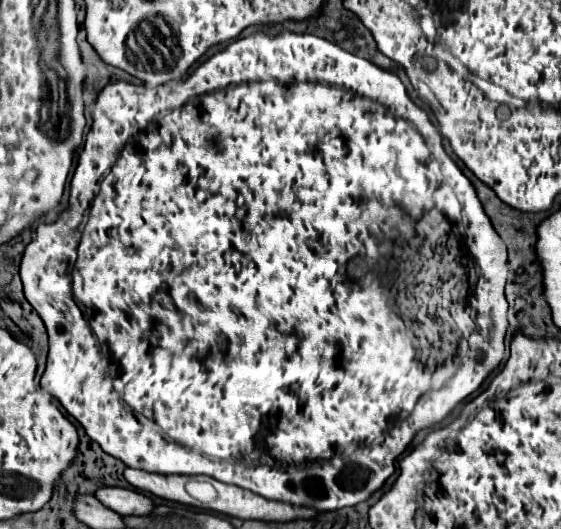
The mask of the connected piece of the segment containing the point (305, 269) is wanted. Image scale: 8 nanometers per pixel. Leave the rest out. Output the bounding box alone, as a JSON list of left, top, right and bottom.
[20,27,508,511]

